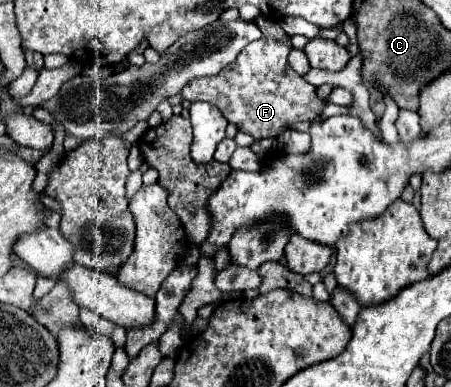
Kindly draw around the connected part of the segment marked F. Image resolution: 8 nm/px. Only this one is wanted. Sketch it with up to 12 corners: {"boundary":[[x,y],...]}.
{"boundary":[[290,37],[252,41],[190,103],[216,105],[254,139],[314,121],[316,87],[288,63]]}

